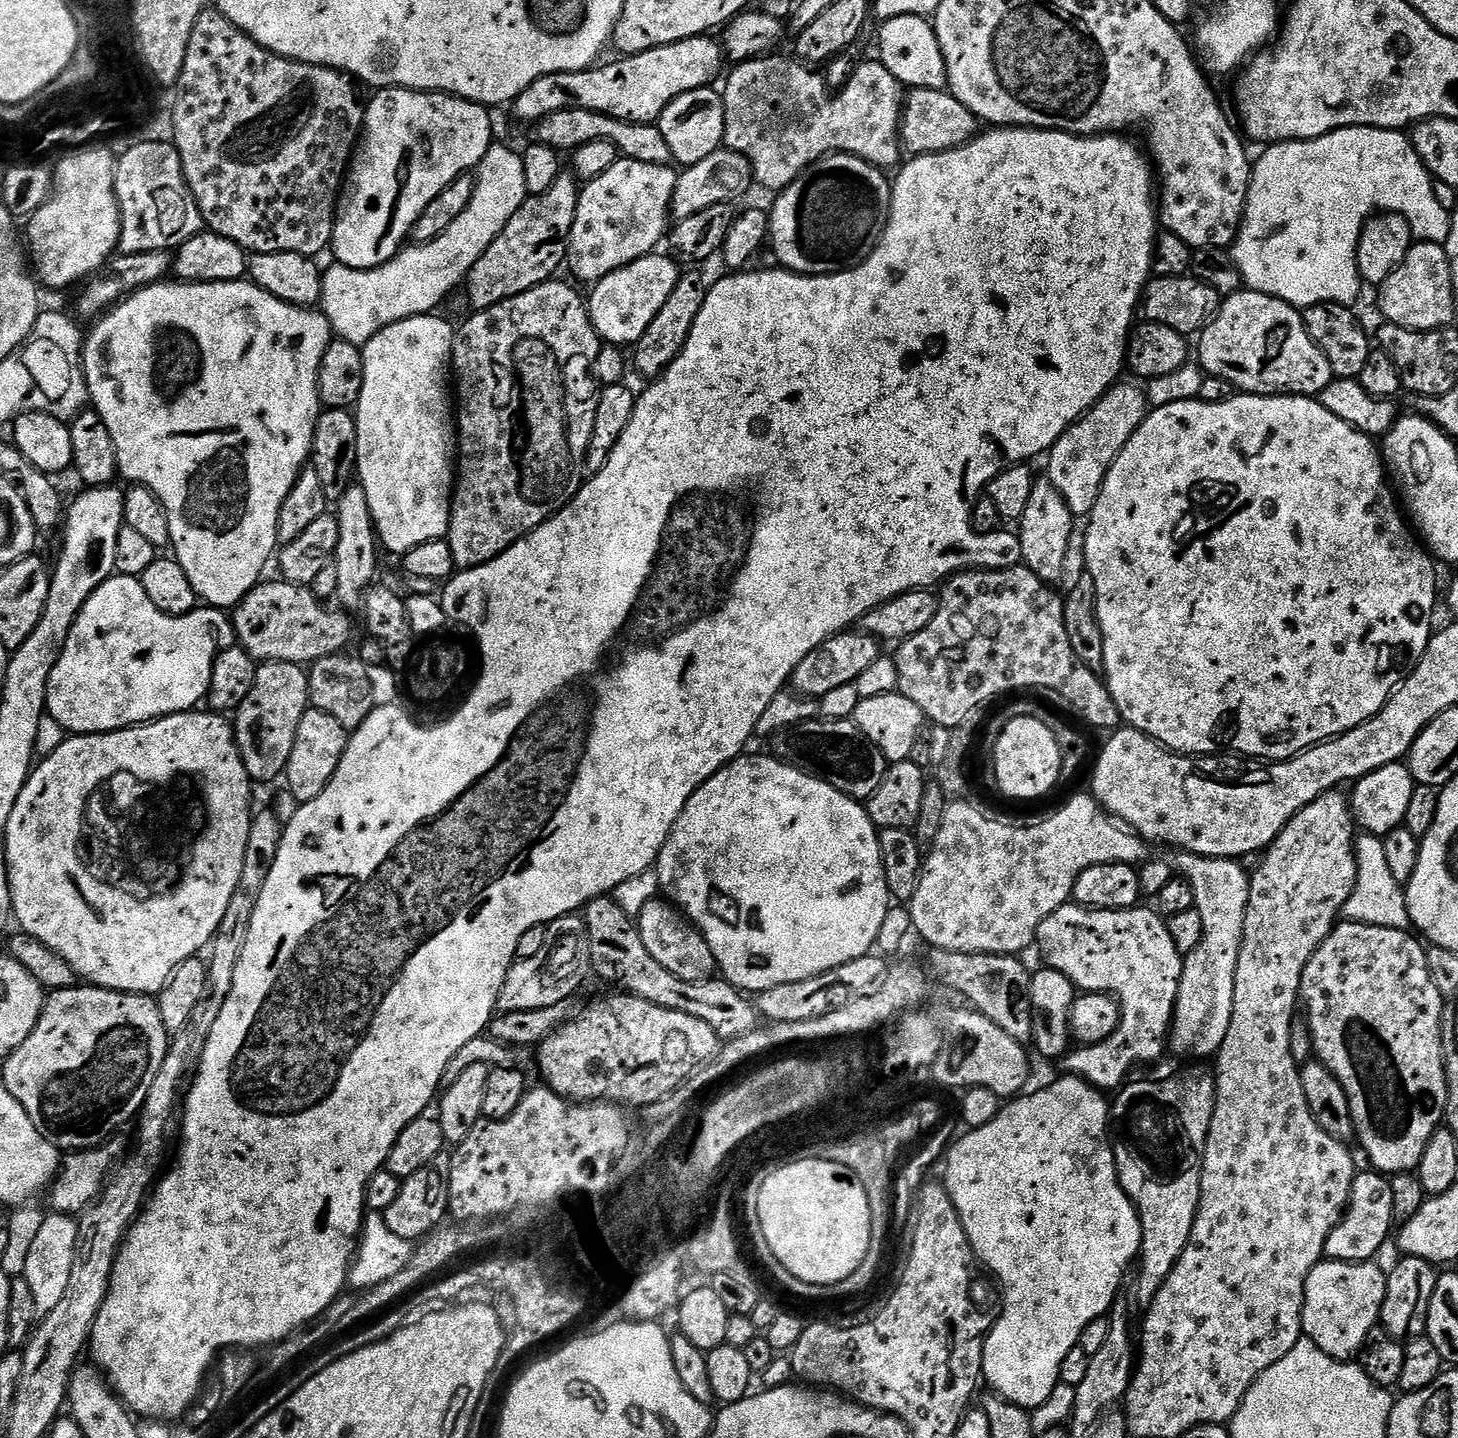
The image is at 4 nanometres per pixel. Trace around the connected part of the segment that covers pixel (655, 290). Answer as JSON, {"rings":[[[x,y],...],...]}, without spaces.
{"rings":[[[655,252],[636,259],[630,266],[608,274],[593,285],[586,303],[591,322],[601,339],[617,346],[635,345],[674,292],[680,274],[681,269],[675,260],[665,253]]]}

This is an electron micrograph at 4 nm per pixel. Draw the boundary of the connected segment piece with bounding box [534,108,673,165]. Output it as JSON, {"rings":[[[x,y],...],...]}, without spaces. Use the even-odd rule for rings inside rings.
{"rings":[[[564,108],[561,112],[543,116],[542,119],[535,121],[534,128],[536,128],[535,143],[545,144],[557,150],[565,150],[564,148],[575,150],[581,148],[586,142],[609,140],[620,149],[621,157],[629,160],[651,164],[671,165],[673,163],[670,145],[656,124],[631,124],[585,108]]]}

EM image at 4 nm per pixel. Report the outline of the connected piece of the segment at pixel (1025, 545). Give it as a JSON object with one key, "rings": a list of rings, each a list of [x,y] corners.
{"rings":[[[1047,478],[1037,479],[1026,505],[1026,514],[1022,514],[1018,521],[1023,567],[1034,570],[1034,574],[1038,574],[1038,578],[1048,584],[1059,585],[1059,580],[1064,576],[1068,551],[1072,548],[1072,523],[1074,517],[1070,506],[1066,506],[1066,498],[1058,494],[1058,490]]]}

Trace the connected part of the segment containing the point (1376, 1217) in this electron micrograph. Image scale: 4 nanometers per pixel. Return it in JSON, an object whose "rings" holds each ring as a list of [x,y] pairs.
{"rings":[[[1375,1170],[1357,1171],[1352,1183],[1352,1197],[1334,1230],[1326,1238],[1324,1256],[1329,1260],[1341,1260],[1358,1264],[1371,1261],[1380,1252],[1380,1247],[1388,1240],[1394,1225],[1394,1194],[1392,1181],[1387,1175]]]}

